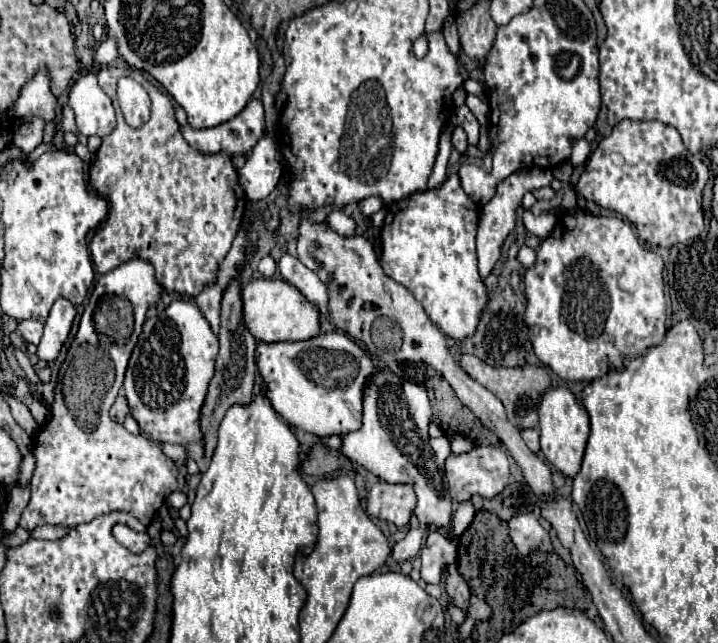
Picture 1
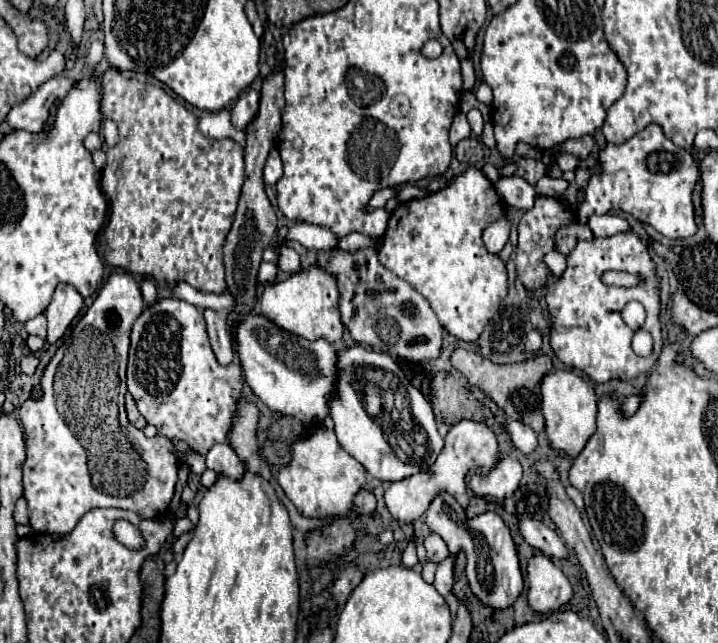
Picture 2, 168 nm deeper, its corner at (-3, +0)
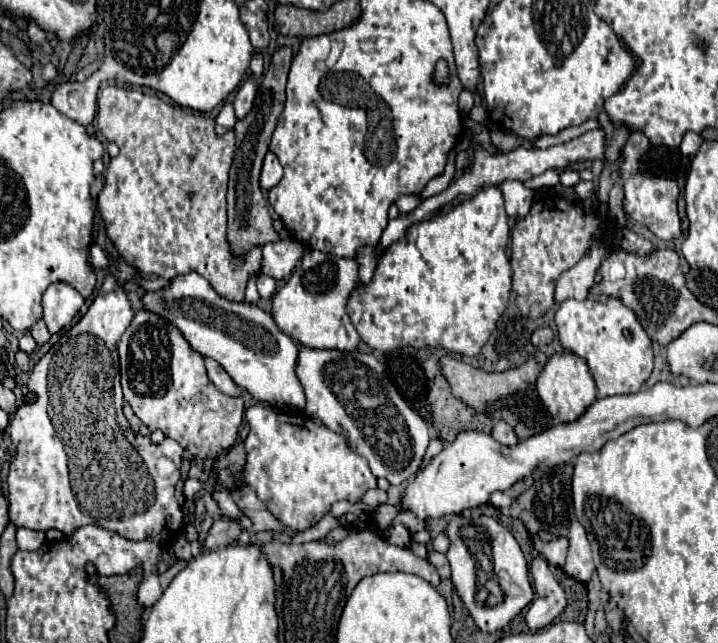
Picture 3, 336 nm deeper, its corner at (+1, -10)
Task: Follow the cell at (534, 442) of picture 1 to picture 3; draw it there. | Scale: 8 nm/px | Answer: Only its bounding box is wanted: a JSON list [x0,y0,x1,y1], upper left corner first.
[492,422,520,446]

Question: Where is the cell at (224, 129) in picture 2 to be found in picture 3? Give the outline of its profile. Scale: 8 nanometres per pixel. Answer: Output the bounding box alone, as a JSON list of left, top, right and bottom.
[216,102,236,136]

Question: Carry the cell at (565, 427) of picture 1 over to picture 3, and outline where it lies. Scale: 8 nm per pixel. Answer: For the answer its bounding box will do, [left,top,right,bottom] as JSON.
[536,352,598,424]

